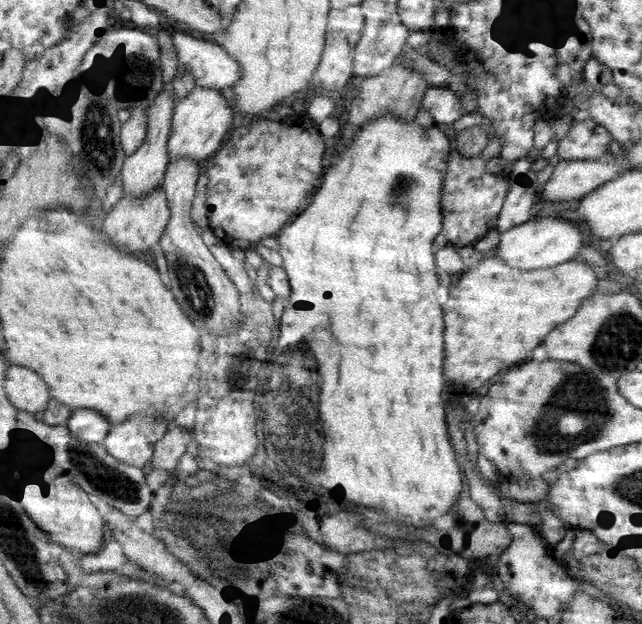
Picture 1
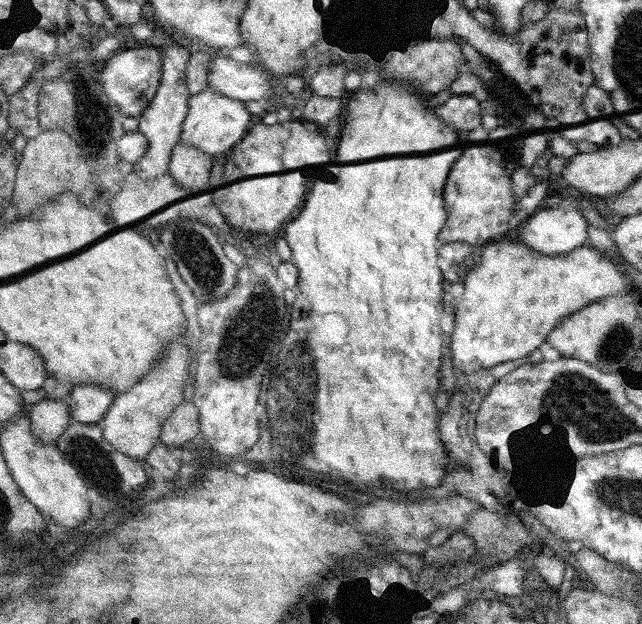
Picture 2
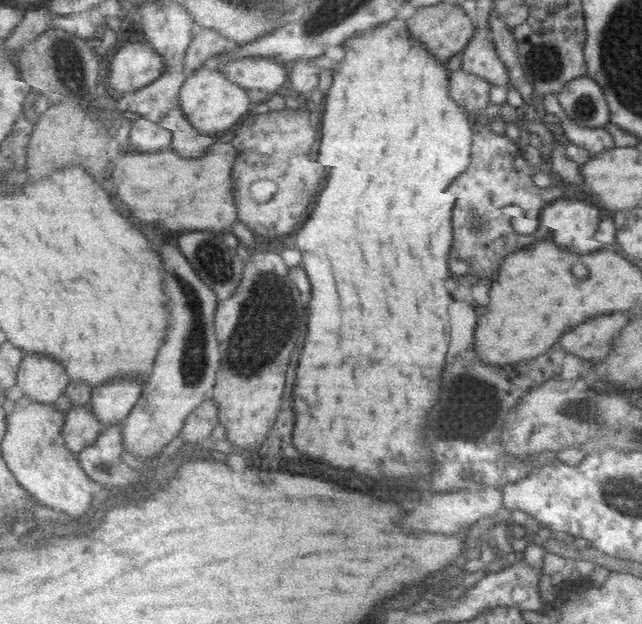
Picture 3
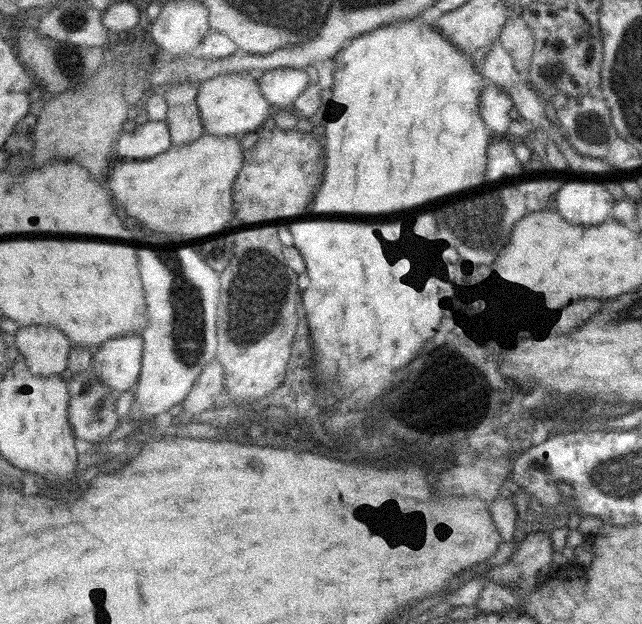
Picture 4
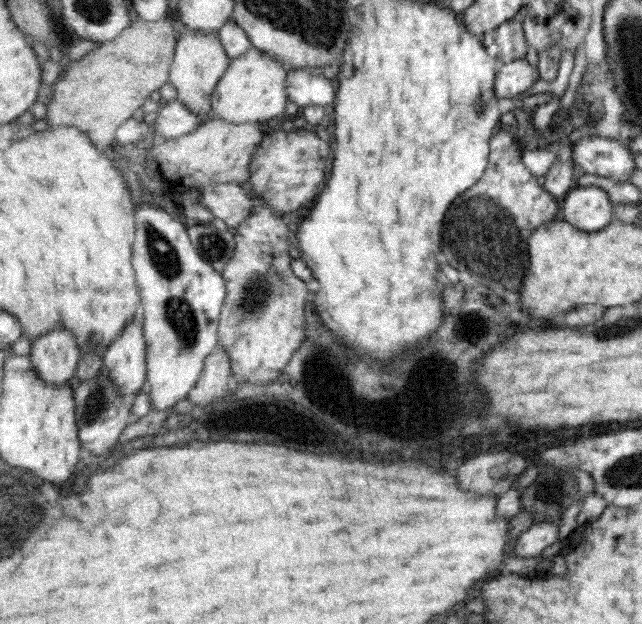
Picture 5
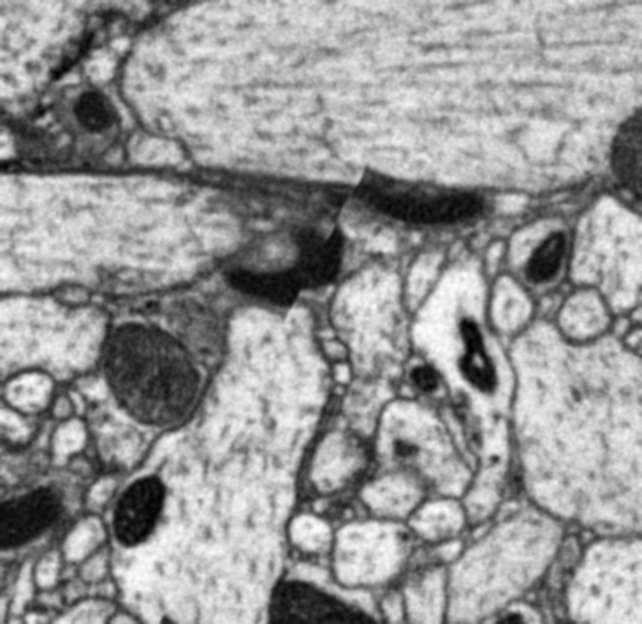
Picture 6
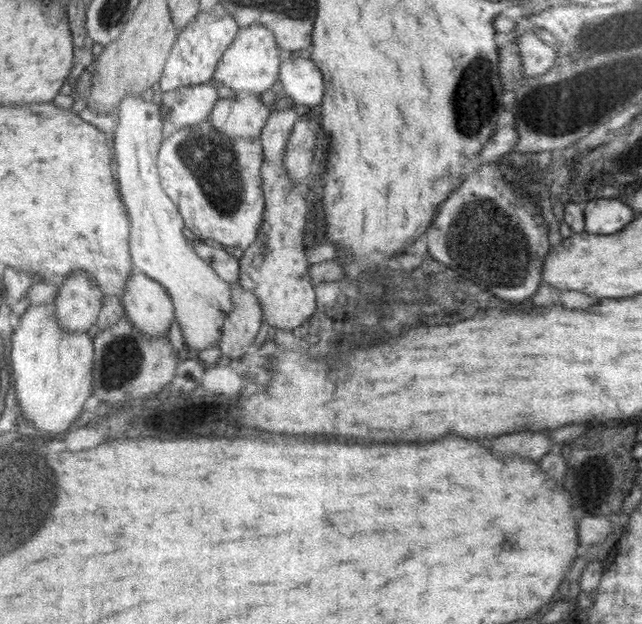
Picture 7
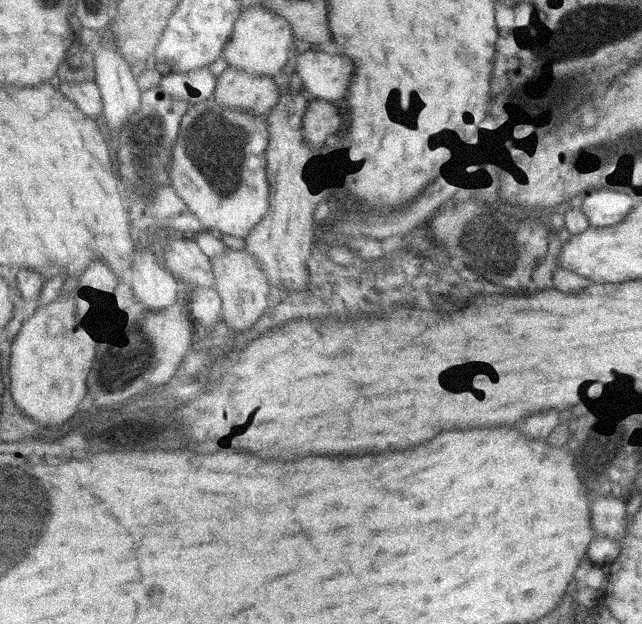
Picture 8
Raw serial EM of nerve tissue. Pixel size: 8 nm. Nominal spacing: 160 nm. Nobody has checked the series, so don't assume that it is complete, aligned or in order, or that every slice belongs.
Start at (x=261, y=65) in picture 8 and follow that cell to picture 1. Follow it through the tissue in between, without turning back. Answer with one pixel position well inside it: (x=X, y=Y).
(x=200, y=123)

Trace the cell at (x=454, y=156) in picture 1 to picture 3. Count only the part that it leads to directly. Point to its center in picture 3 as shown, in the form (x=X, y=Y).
(x=500, y=176)

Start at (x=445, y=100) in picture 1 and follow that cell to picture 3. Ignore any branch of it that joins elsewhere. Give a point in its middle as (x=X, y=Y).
(x=471, y=93)

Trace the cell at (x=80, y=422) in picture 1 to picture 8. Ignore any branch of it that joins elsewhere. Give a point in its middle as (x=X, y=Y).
(x=152, y=283)

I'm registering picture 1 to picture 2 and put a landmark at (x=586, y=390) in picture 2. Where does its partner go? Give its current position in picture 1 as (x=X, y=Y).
(x=587, y=388)

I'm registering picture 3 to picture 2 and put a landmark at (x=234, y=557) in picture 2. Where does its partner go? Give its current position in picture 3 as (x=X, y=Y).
(x=243, y=564)

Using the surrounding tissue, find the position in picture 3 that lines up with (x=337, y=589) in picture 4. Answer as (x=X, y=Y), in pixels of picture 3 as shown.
(x=346, y=600)

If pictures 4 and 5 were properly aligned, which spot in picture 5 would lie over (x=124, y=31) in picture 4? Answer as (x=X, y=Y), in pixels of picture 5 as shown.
(x=131, y=23)

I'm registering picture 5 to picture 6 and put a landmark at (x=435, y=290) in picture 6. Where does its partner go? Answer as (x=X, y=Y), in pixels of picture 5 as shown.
(x=209, y=334)

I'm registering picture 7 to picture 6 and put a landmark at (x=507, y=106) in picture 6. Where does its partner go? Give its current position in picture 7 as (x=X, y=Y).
(x=162, y=524)

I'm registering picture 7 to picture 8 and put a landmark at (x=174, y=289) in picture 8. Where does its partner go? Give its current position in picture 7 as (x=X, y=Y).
(x=174, y=292)

